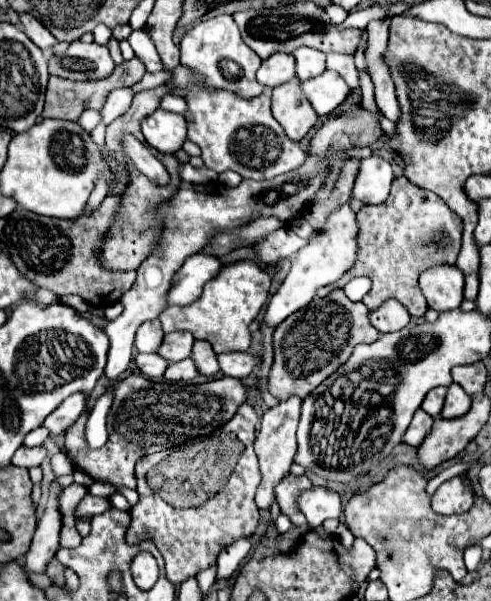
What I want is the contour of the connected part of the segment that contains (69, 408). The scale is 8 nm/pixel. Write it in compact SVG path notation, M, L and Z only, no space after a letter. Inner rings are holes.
M81 392L69 396L69 398L65 400L65 404L61 404L55 412L51 412L51 414L45 418L43 428L47 428L53 438L65 434L65 430L71 428L71 426L77 422L77 418L81 416L81 412L83 412L83 408L85 408L85 398L87 398L87 394L81 394Z

